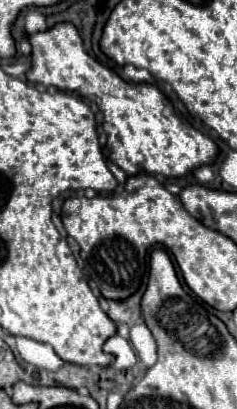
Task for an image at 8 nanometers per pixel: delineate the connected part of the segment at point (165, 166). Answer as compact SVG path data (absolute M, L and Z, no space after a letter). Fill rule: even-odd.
M60 22L44 32L28 34L28 42L32 46L32 68L26 72L26 78L34 84L78 92L82 98L94 102L102 112L102 128L108 136L106 150L110 160L130 176L136 172L148 172L180 178L214 160L218 146L189 123L182 122L174 114L172 102L156 86L144 82L126 84L116 72L88 56L74 24Z

